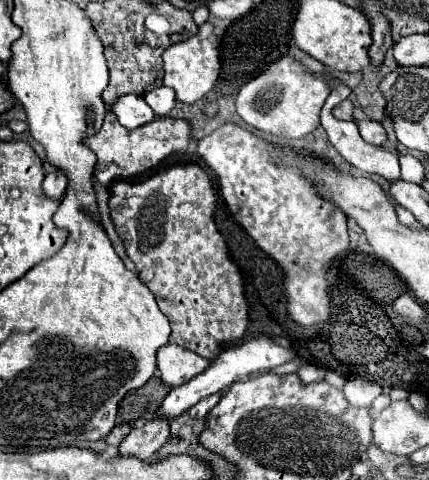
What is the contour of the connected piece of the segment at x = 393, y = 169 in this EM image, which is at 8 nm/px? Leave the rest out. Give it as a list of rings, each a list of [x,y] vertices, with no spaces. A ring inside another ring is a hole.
[[[291,46],[289,54],[291,54],[295,60],[299,60],[303,66],[307,66],[313,74],[323,74],[325,80],[329,80],[329,84],[331,84],[331,96],[327,98],[327,102],[325,102],[325,106],[323,106],[323,110],[321,110],[321,126],[325,128],[325,132],[327,132],[331,144],[337,148],[337,152],[339,152],[351,166],[355,166],[355,168],[361,168],[361,170],[371,172],[371,174],[377,174],[377,176],[381,176],[381,178],[385,178],[385,180],[399,180],[399,162],[397,162],[395,154],[391,154],[391,152],[385,150],[385,148],[373,148],[371,144],[367,144],[367,142],[361,138],[361,134],[359,134],[359,130],[357,130],[357,124],[355,124],[353,120],[341,122],[341,120],[335,120],[335,118],[331,116],[331,110],[333,110],[339,102],[343,102],[343,100],[351,94],[351,90],[349,90],[339,78],[335,78],[331,72],[327,72],[323,64],[319,64],[315,58],[309,58],[309,56],[307,56],[305,52],[301,52],[299,48]]]

